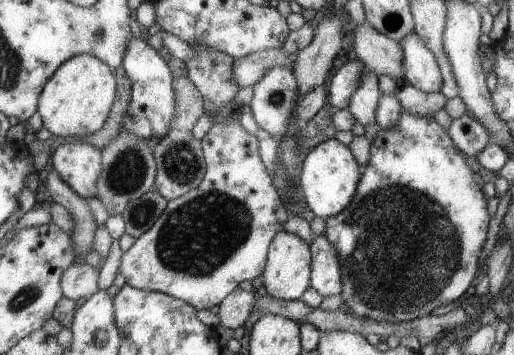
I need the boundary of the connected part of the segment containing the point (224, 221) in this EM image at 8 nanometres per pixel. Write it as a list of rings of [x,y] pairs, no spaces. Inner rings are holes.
[[[226,119],[224,123],[213,123],[199,142],[201,143],[201,150],[204,152],[205,158],[205,175],[201,179],[200,185],[180,197],[167,200],[165,210],[156,219],[154,225],[135,238],[132,245],[122,252],[116,272],[124,277],[126,285],[130,285],[134,289],[162,292],[174,296],[190,304],[192,307],[198,308],[198,311],[208,310],[210,307],[218,305],[226,295],[236,290],[236,287],[250,283],[251,280],[261,275],[265,269],[266,249],[269,249],[269,246],[272,245],[274,235],[282,230],[282,224],[289,219],[286,211],[280,209],[280,199],[278,199],[278,193],[272,189],[270,177],[266,171],[264,161],[261,159],[257,139],[244,130],[240,123],[236,123],[234,119]]]

